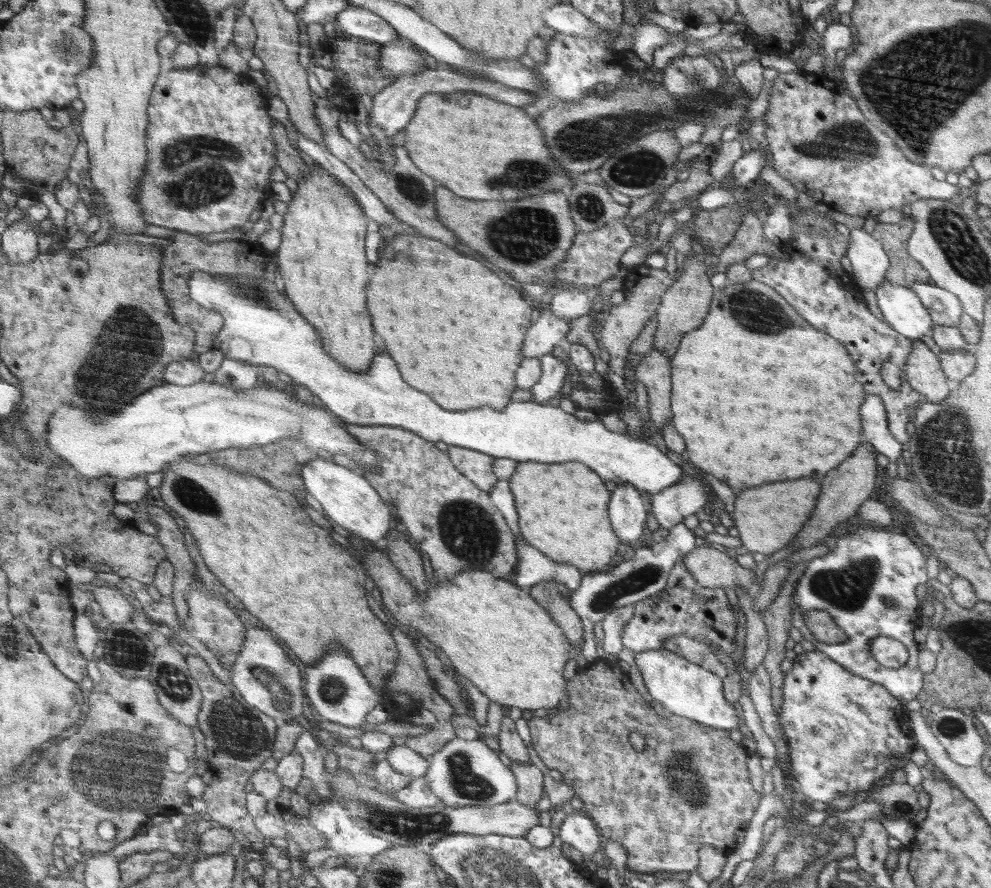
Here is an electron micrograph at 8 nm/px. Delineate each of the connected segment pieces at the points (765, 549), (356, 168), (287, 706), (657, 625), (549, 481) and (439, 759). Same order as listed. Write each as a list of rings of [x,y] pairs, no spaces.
[[[790,480],[776,482],[758,488],[743,490],[737,494],[734,509],[735,526],[740,540],[748,551],[768,557],[785,548],[802,531],[814,512],[822,492],[820,480]]]
[[[318,97],[316,100],[315,119],[323,125],[323,146],[328,149],[330,154],[339,158],[358,178],[379,198],[388,210],[402,222],[415,228],[422,237],[430,237],[448,246],[458,246],[461,240],[450,230],[447,229],[437,217],[435,208],[435,186],[433,178],[424,174],[419,168],[411,162],[407,152],[398,148],[396,152],[396,166],[391,170],[384,171],[373,167],[372,164],[365,161],[365,156],[339,131],[338,121],[340,119],[340,110],[327,97]]]
[[[253,628],[248,631],[247,642],[244,643],[240,658],[230,675],[233,684],[240,690],[248,704],[267,713],[278,725],[299,720],[301,718],[294,718],[294,716],[306,712],[300,668],[290,658],[288,652],[264,630]]]
[[[685,555],[681,556],[675,564],[667,586],[662,591],[634,604],[633,616],[624,625],[621,634],[623,648],[633,650],[635,653],[654,651],[664,647],[666,640],[676,635],[689,636],[702,641],[710,648],[716,645],[728,656],[736,648],[734,616],[724,596],[724,590],[722,587],[701,585],[684,565],[684,557]]]
[[[524,462],[518,464],[516,472],[509,480],[518,513],[517,523],[522,538],[526,538],[528,544],[538,548],[552,560],[573,564],[583,573],[603,571],[604,566],[610,564],[612,556],[618,550],[618,544],[621,543],[620,538],[616,537],[614,527],[608,522],[608,506],[602,504],[604,500],[611,498],[598,473],[594,473],[586,464],[580,462],[560,464]]]
[[[455,736],[440,752],[426,758],[429,762],[428,772],[422,777],[446,806],[496,806],[515,800],[518,790],[514,773],[500,761],[501,758],[480,738],[464,740]]]

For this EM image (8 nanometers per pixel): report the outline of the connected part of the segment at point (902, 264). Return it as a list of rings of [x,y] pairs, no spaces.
[[[906,216],[896,224],[878,222],[874,231],[871,233],[871,235],[883,246],[889,258],[889,267],[886,271],[885,278],[886,281],[905,287],[909,287],[914,283],[930,282],[930,280],[928,280],[928,274],[930,273],[907,251],[907,242],[911,238],[911,235],[914,234],[914,230],[915,220]]]

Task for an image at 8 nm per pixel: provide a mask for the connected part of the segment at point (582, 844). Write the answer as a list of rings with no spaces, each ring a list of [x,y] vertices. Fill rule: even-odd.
[[[567,808],[567,815],[558,836],[568,844],[571,844],[582,854],[594,854],[602,850],[604,840],[596,828],[595,822],[582,810]]]

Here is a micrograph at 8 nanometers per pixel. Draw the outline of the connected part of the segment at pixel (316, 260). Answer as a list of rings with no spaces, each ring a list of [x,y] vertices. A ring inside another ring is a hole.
[[[322,167],[310,169],[307,175],[297,182],[296,191],[292,195],[292,200],[287,203],[288,210],[284,214],[284,222],[281,229],[282,240],[279,247],[276,250],[278,255],[278,268],[280,268],[280,274],[284,276],[284,290],[286,290],[286,296],[296,304],[296,308],[300,308],[300,314],[319,332],[321,339],[323,340],[323,347],[331,354],[334,360],[337,360],[345,367],[352,369],[353,371],[368,371],[371,366],[368,366],[372,362],[372,358],[376,356],[376,348],[374,348],[374,342],[372,342],[372,322],[370,322],[370,316],[366,312],[366,286],[368,286],[368,276],[366,276],[366,270],[368,270],[368,263],[366,262],[366,250],[364,250],[364,238],[366,238],[366,216],[364,211],[357,200],[354,200],[352,196],[344,188],[343,182],[338,180],[331,172],[328,172]]]

